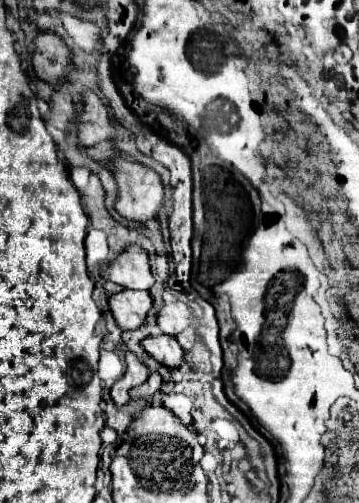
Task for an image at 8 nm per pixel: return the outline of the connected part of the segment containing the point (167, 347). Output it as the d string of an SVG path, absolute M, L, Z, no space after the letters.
M158 334L158 336L146 336L142 342L142 348L160 364L168 368L178 368L184 360L184 350L180 348L178 340L168 334Z

